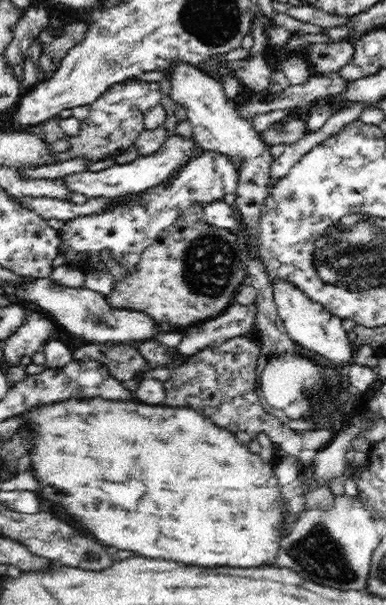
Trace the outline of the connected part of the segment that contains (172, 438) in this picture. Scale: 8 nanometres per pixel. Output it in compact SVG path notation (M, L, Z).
M96 396L91 399L72 397L60 400L63 403L53 405L41 404L21 414L21 427L27 432L37 433L33 437L31 447L31 463L37 473L36 481L41 486L41 495L59 505L65 513L69 513L75 521L79 521L87 533L105 545L117 549L131 549L137 555L151 557L151 559L171 559L187 565L199 567L261 567L261 565L275 565L279 553L279 541L283 537L279 529L286 520L285 504L282 500L278 478L275 476L274 462L265 462L260 455L251 453L248 447L238 443L236 435L219 428L207 416L189 407L169 407L165 405L145 404L136 400L111 400Z

